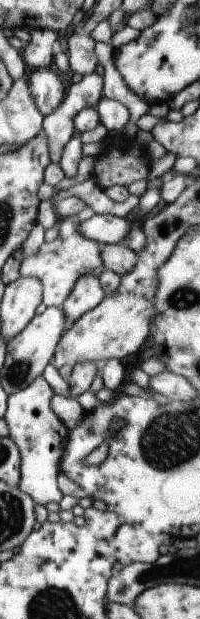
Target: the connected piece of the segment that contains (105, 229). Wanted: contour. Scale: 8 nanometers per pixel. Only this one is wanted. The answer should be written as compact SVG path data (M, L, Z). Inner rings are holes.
M95 214L79 223L79 232L89 240L101 245L123 242L129 234L133 220L130 217L119 218L107 214Z

